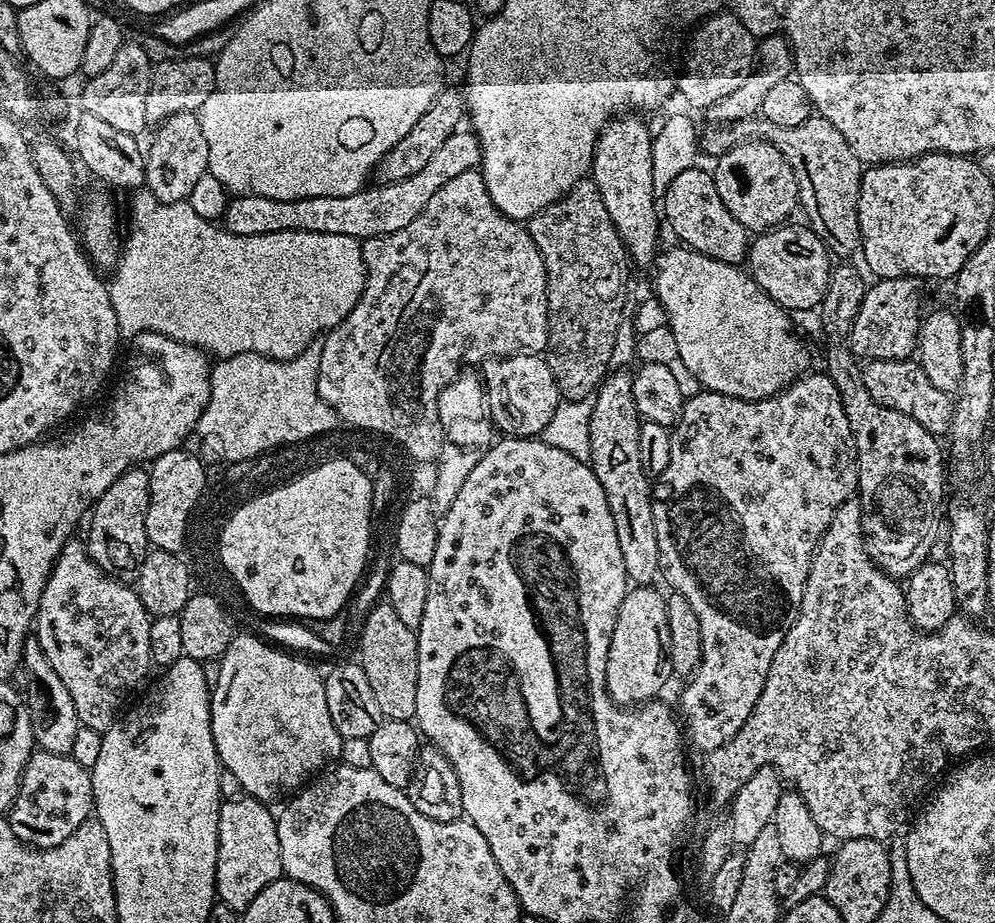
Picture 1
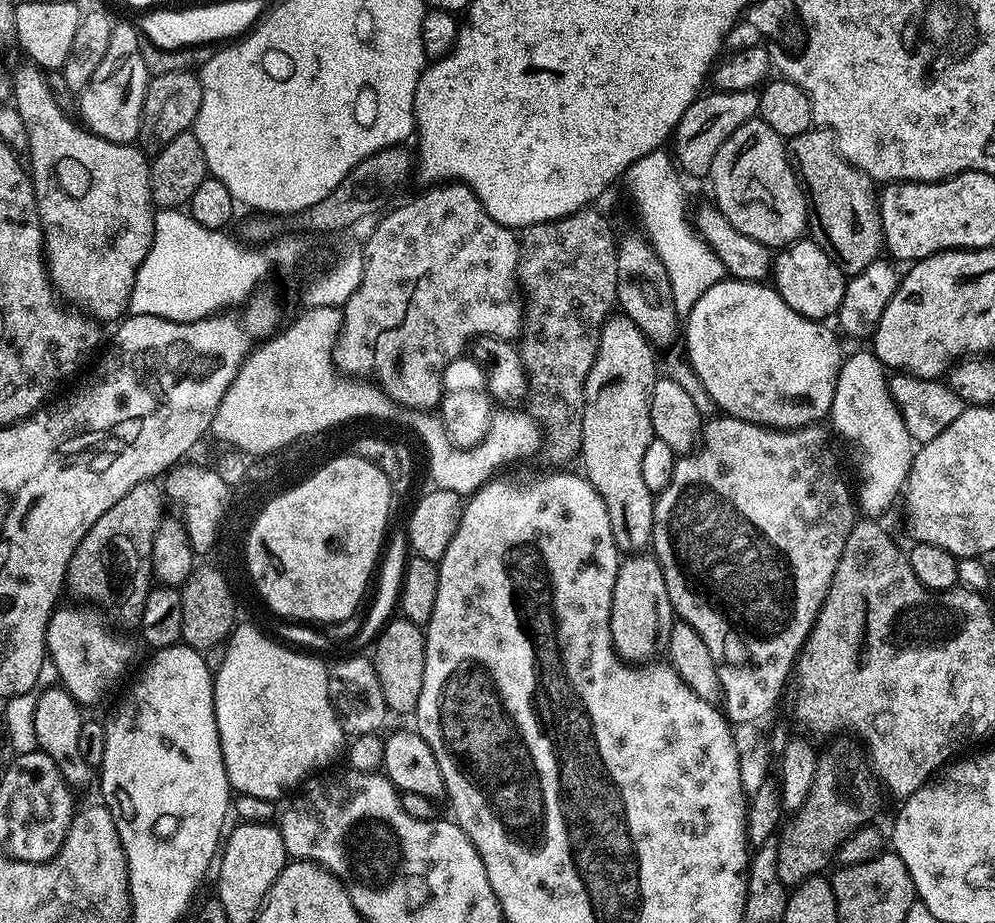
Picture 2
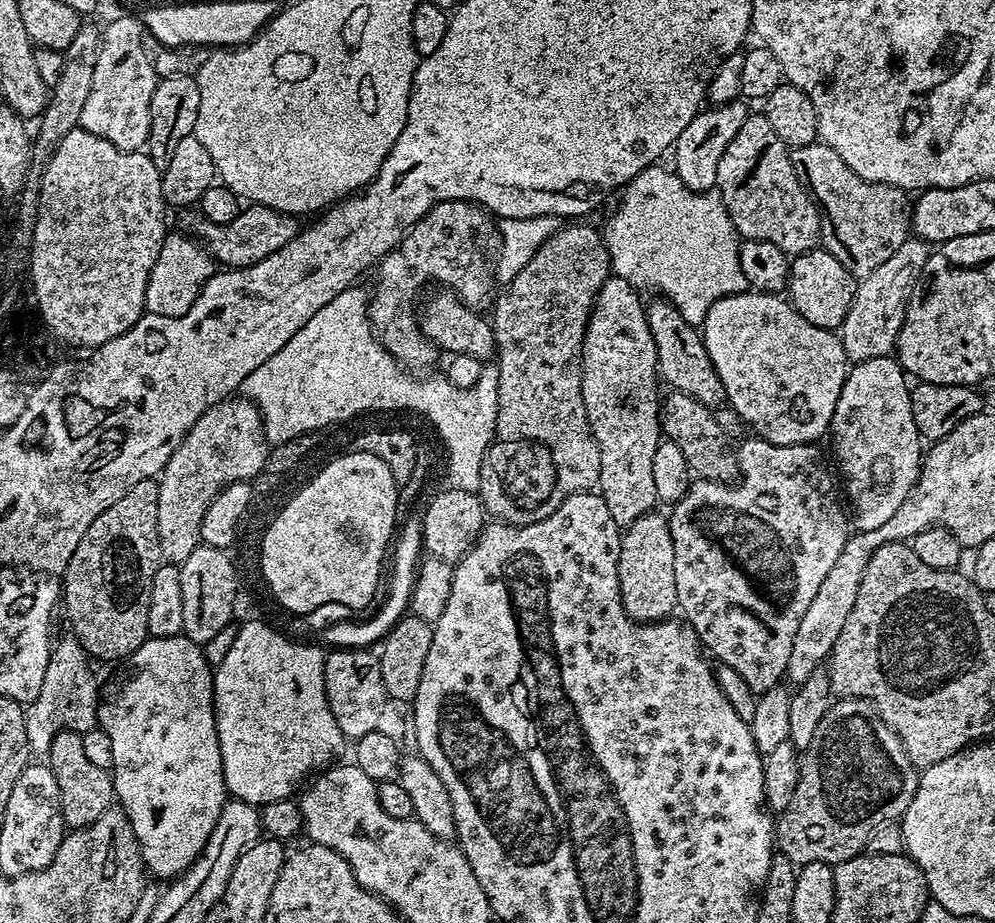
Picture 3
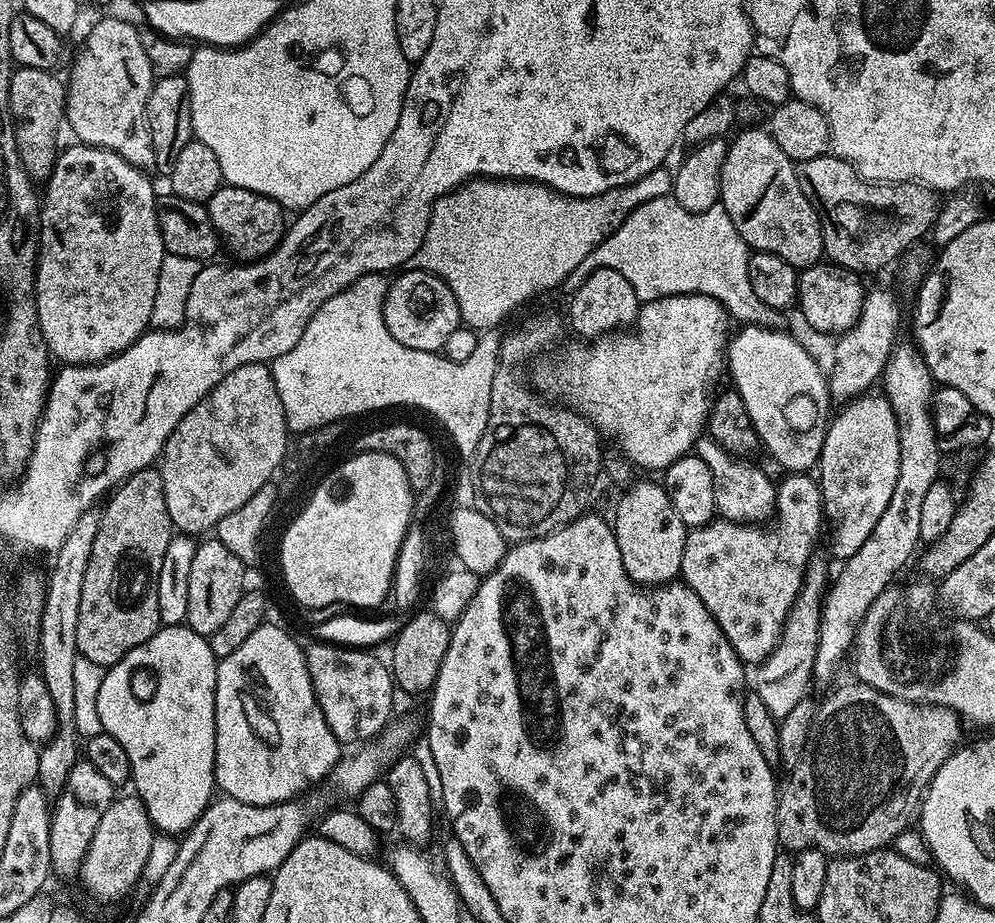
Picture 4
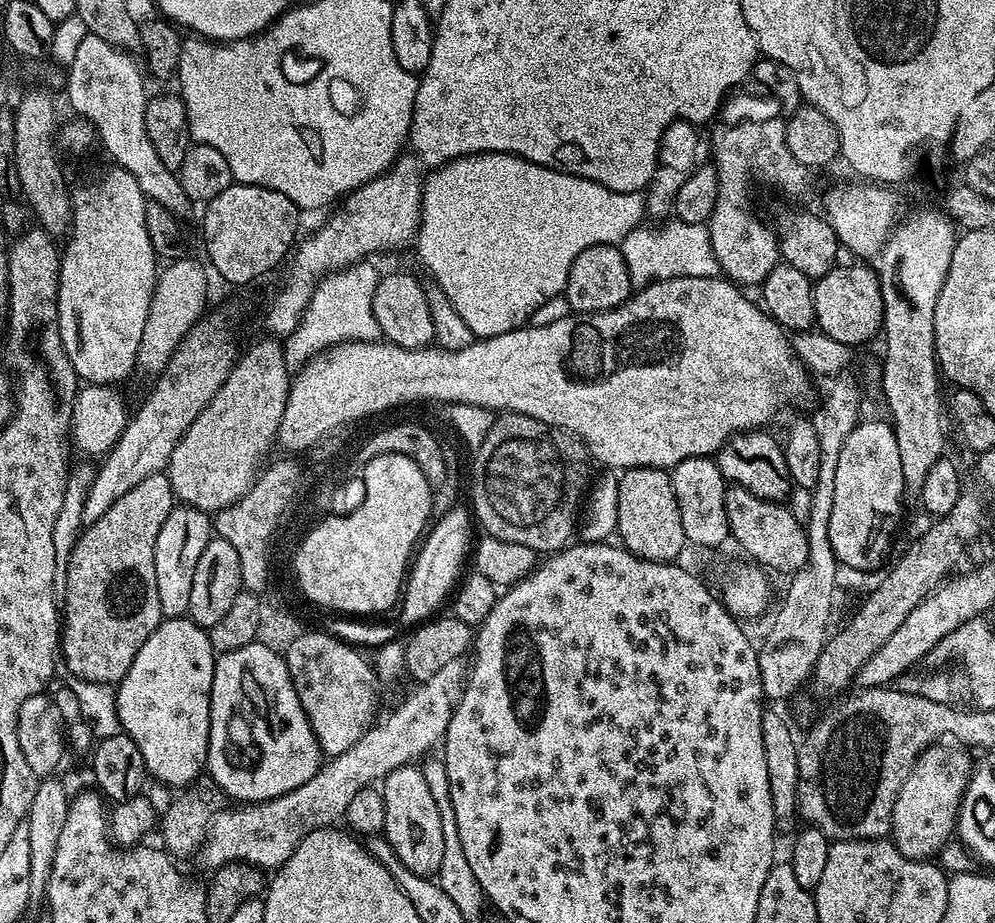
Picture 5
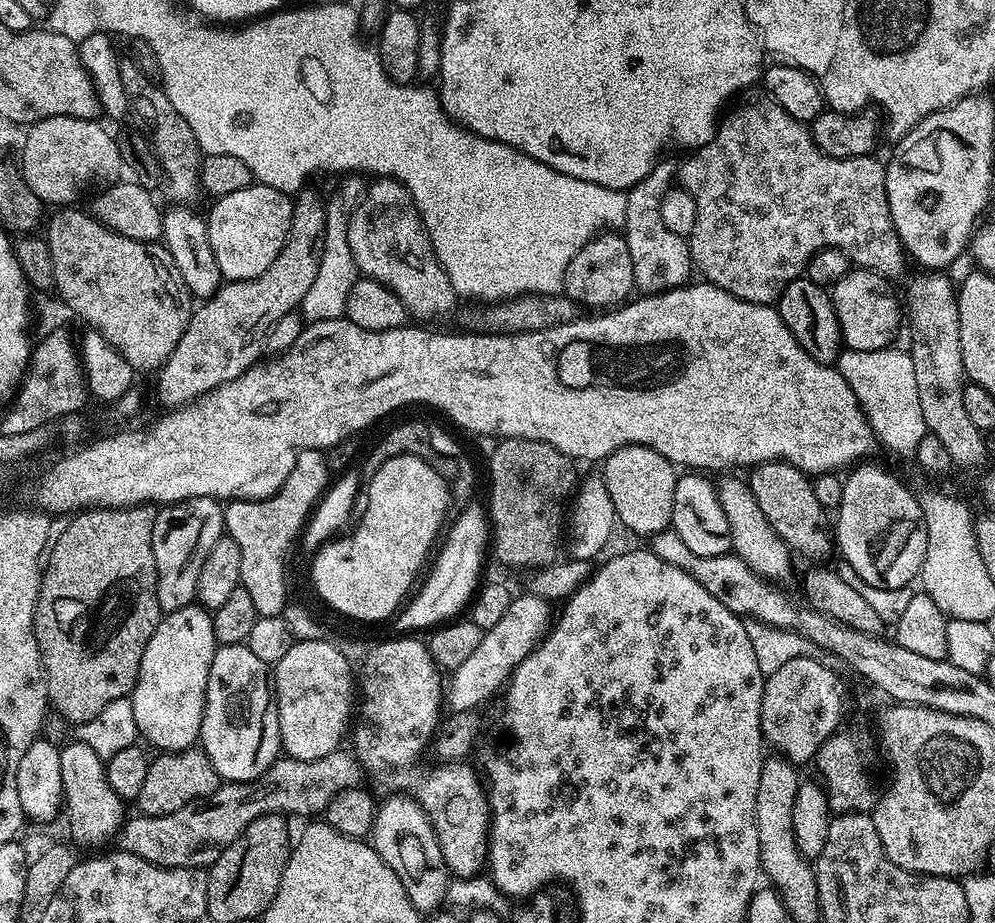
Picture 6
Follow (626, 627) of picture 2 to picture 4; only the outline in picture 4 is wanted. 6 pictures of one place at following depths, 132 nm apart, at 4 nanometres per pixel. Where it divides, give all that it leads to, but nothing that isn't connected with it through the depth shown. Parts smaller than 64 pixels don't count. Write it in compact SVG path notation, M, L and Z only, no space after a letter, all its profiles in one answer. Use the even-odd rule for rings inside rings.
M638 480L616 504L614 531L626 574L630 574L632 581L641 586L659 586L679 577L682 550L686 546L689 529L684 527L682 518L678 518L663 483Z

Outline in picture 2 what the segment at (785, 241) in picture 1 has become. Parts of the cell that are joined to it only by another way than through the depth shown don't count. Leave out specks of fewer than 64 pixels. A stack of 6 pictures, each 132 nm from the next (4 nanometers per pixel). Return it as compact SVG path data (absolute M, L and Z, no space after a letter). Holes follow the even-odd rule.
M801 238L787 247L779 249L774 256L774 287L780 296L798 314L807 320L827 321L827 316L835 317L840 311L844 297L846 277L811 238Z

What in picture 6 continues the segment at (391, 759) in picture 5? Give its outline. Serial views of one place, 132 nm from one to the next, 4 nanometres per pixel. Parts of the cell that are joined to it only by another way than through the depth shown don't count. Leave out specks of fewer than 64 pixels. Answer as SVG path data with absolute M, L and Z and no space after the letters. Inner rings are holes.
M532 593L513 597L506 613L497 625L485 629L485 634L477 649L451 671L451 678L445 683L445 703L452 712L471 712L479 709L479 704L486 701L494 691L497 692L507 681L513 669L527 658L547 633L552 622L549 601Z

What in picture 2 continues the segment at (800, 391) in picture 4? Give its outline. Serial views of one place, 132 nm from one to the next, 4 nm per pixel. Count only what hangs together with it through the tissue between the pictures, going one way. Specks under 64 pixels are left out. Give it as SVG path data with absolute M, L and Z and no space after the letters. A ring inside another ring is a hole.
M719 280L693 306L686 318L688 352L686 359L702 378L702 386L710 394L713 405L723 415L742 418L746 422L768 428L804 428L831 413L836 379L840 373L842 355L836 336L819 320L807 320L787 304L775 287L750 280Z

